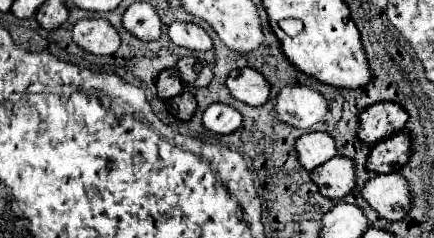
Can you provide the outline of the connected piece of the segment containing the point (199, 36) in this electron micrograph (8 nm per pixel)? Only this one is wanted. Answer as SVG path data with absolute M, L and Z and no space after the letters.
M174 21L168 27L168 35L170 39L186 49L194 49L194 51L208 51L212 49L212 37L206 33L206 29L202 29L196 23L186 23L186 21Z

